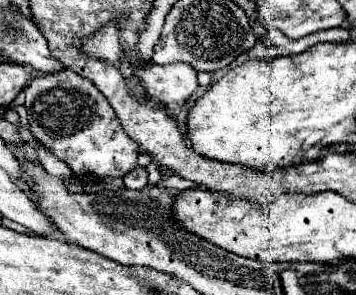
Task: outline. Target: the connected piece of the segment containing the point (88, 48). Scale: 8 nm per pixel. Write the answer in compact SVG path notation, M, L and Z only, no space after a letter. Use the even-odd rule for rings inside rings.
M109 21L103 29L99 29L99 33L93 33L89 35L89 39L83 39L83 53L87 57L117 65L125 81L129 81L129 77L133 75L133 69L125 63L121 49L121 31L119 31L119 23L115 21Z

